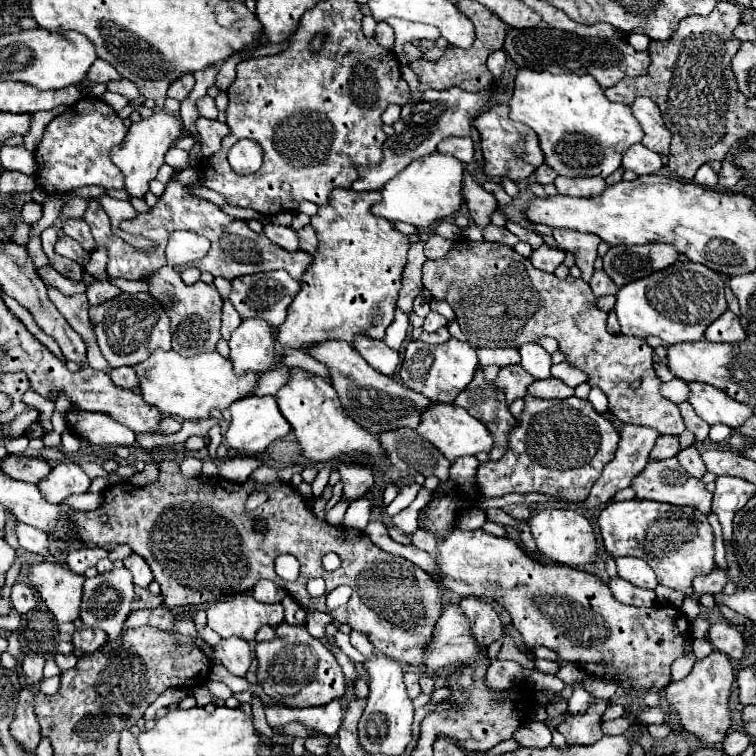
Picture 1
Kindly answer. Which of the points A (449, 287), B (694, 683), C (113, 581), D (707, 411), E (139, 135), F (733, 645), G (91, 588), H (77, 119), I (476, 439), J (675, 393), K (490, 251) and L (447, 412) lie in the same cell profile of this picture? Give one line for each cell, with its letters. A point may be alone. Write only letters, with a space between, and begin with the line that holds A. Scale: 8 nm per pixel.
A K
B
C G
D
E
F
H
I L
J

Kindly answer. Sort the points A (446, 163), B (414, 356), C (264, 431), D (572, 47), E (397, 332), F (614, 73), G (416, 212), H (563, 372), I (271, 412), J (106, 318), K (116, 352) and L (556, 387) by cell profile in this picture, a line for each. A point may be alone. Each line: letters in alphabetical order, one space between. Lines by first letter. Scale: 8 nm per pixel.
A G
B
C I
D F
E
H
J K
L

